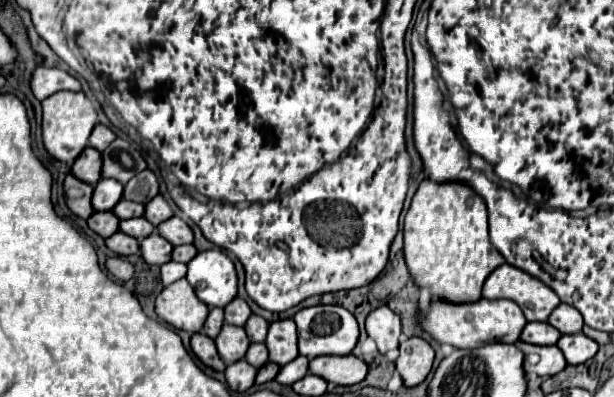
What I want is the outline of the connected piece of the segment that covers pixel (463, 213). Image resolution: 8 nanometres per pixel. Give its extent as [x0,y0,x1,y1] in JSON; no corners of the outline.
[404,178,504,302]

